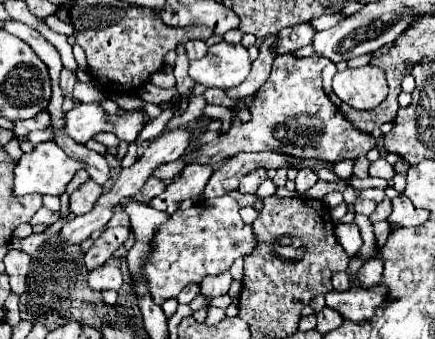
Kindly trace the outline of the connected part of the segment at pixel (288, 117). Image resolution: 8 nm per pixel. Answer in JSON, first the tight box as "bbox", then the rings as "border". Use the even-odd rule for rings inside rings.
{"bbox":[180,54,376,166],"border":[[[280,54],[274,58],[272,64],[272,72],[270,78],[266,80],[266,84],[262,86],[262,90],[258,90],[254,94],[254,102],[250,102],[250,122],[246,124],[238,124],[234,128],[230,128],[228,134],[222,134],[216,142],[208,142],[202,146],[196,146],[190,154],[186,154],[186,158],[180,158],[184,164],[208,164],[208,166],[220,166],[222,160],[232,158],[238,152],[280,152],[286,156],[294,156],[294,158],[314,158],[314,160],[324,160],[324,162],[340,162],[340,160],[354,160],[358,156],[364,156],[368,150],[376,148],[376,140],[372,134],[354,130],[354,126],[340,114],[340,110],[330,102],[330,98],[326,96],[324,88],[322,88],[322,68],[328,64],[326,58],[322,56],[312,56],[312,58],[294,58],[290,54]]]}

